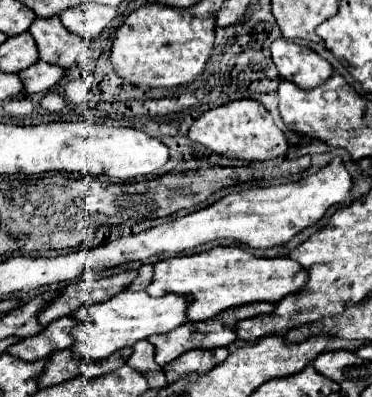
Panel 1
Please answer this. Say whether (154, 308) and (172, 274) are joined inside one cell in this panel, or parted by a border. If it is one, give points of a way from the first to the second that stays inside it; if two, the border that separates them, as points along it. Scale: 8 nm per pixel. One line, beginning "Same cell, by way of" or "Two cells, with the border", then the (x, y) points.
Two cells, with the border (146, 291), (149, 295), (156, 297), (165, 296), (169, 293), (176, 293), (179, 295), (186, 295), (190, 297), (187, 309), (189, 321)

